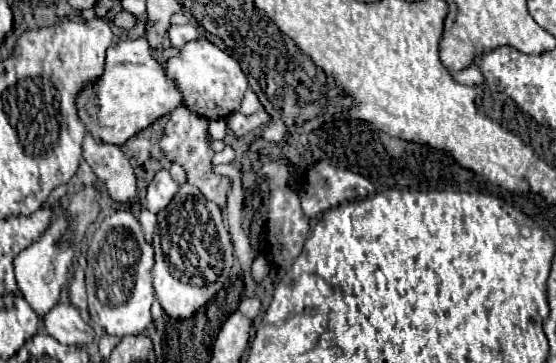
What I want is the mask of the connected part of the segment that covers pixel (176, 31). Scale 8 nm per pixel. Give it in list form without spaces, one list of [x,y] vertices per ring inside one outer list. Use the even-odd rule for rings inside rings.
[[[186,24],[186,26],[170,26],[168,34],[170,34],[170,40],[172,40],[172,46],[176,46],[176,48],[182,48],[190,40],[200,38],[198,28],[192,26],[192,24]]]

